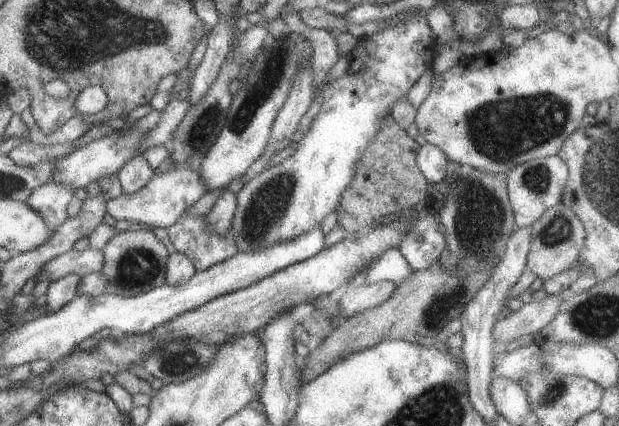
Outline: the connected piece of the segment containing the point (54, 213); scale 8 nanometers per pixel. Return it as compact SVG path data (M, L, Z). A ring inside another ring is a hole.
M47 182L41 188L37 188L25 204L43 220L45 228L49 230L49 236L55 234L55 230L65 224L67 218L67 204L71 198L79 198L81 202L85 200L85 190L67 190L65 186Z

